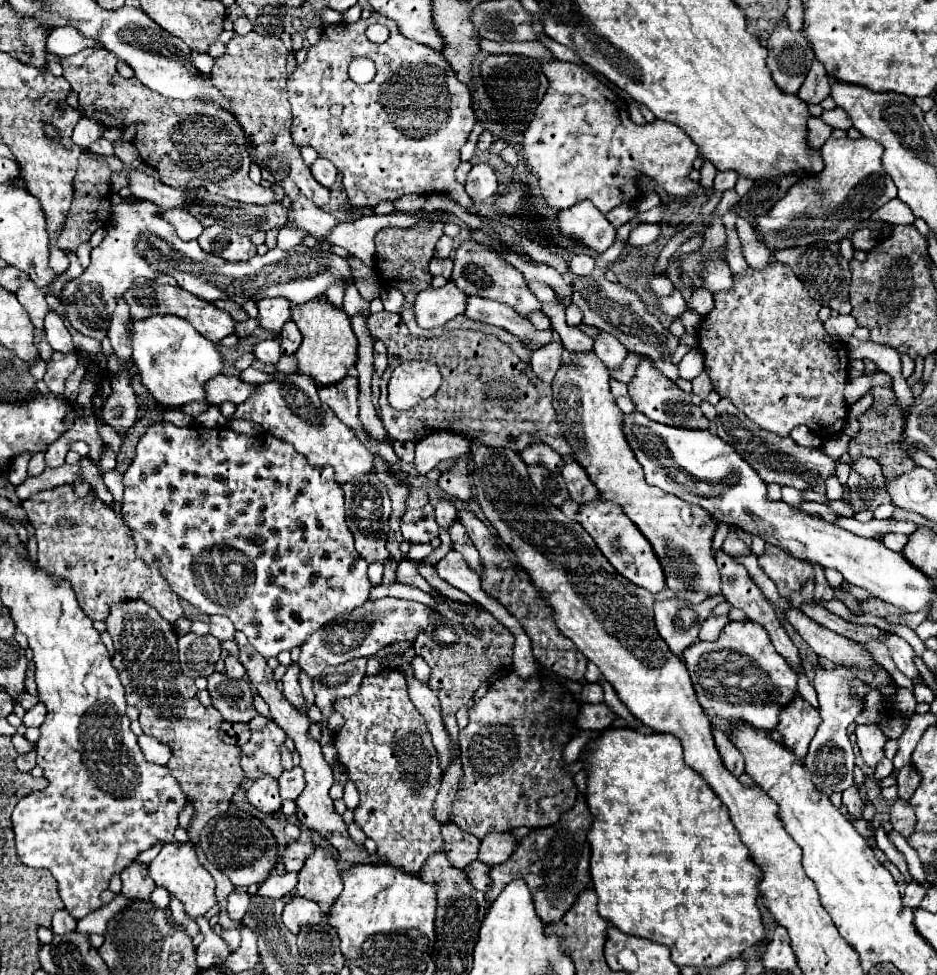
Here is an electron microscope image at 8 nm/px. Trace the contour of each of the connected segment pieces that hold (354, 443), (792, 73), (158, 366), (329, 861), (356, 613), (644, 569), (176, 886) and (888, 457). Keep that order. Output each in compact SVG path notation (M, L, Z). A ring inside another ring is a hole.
M275 373L271 383L259 385L257 395L237 405L233 419L249 419L259 423L265 431L289 441L299 453L303 453L311 465L331 465L339 485L347 483L349 477L373 473L373 453L357 439L355 431L339 421L339 417L319 401L317 385L311 377L299 373Z
M787 21L779 23L767 41L767 67L775 85L787 93L795 95L803 85L813 51L809 51L803 33L791 33Z
M155 315L145 321L135 321L131 323L131 331L133 331L133 361L139 367L139 375L145 387L163 407L183 407L185 403L191 403L191 401L199 401L199 403L205 401L207 381L221 375L223 365L225 365L223 355L213 341L197 333L197 329L189 325L189 321L173 317L173 315Z
M317 847L299 873L297 895L317 901L321 909L325 909L327 913L341 895L341 891L343 891L343 881L333 853L329 853L323 847Z
M391 597L367 601L363 607L353 609L349 615L335 617L333 621L329 621L329 625L325 625L317 633L313 633L313 637L309 637L309 641L305 641L305 645L301 645L299 665L311 679L315 679L329 665L339 665L353 657L377 655L389 643L415 639L419 631L431 633L433 639L441 645L459 641L447 623L441 623L429 615L429 611L423 603L407 601L407 599L391 599Z
M603 499L585 503L579 509L577 521L597 541L597 547L609 559L609 563L617 569L617 573L621 573L625 579L633 581L635 585L651 593L659 593L665 589L665 573L663 573L657 553L653 551L651 543L643 537L643 533L637 529L637 525L625 515L625 511L619 505L611 501L603 501Z
M187 841L187 843L165 843L161 853L151 861L149 875L155 879L157 885L163 885L169 889L169 893L175 893L183 901L185 911L193 919L197 919L199 915L205 915L205 911L217 903L215 901L215 881L213 881L211 873L201 865L201 861L197 857L197 849L191 841Z
M873 387L873 395L875 395L875 401L873 405L867 409L867 413L863 413L859 417L859 423L861 427L863 425L869 425L869 429L865 429L865 439L863 439L863 429L859 429L859 433L849 441L849 455L851 459L861 459L861 457L875 457L881 465L883 465L883 473L885 473L885 479L887 481L893 481L897 479L899 475L907 473L909 469L915 467L915 463L909 459L909 455L901 449L899 441L901 441L901 431L903 431L903 419L901 419L901 409L897 405L897 399L895 399L895 393L891 387L887 389L881 389L881 387Z

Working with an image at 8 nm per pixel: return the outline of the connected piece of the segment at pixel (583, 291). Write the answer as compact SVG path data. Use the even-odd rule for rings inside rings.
M615 241L601 257L597 257L597 269L591 275L581 277L573 283L573 303L581 309L585 325L593 325L605 329L607 333L613 333L633 353L645 355L653 361L671 361L675 349L679 347L679 337L671 335L669 329L663 327L659 317L647 309L647 305L635 291L621 289L619 283L609 283L603 279L605 267L621 255L625 245L627 241Z

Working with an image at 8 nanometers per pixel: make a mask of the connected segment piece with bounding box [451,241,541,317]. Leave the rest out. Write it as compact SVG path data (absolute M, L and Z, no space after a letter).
M465 241L461 247L457 247L453 263L455 267L451 279L455 281L457 289L463 291L465 295L477 295L477 297L505 303L513 307L515 313L519 313L521 317L527 317L533 311L541 311L539 299L529 291L521 273L509 269L509 265L505 265L505 261L497 257L497 253L489 253L489 249L481 249L481 245L473 245L473 241Z

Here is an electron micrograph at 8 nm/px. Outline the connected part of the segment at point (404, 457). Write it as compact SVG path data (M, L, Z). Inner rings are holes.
M395 441L393 449L401 461L413 463L413 459L415 459L415 443L413 441Z

